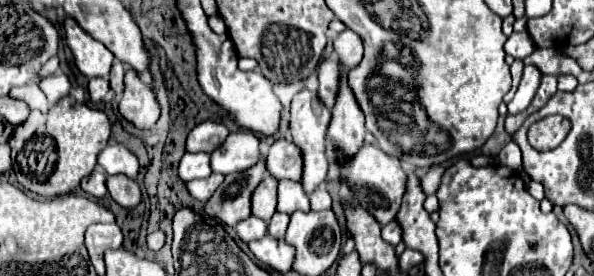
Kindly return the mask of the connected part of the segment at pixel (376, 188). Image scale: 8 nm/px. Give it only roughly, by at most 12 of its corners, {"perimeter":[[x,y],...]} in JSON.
{"perimeter":[[364,143],[352,157],[328,145],[340,181],[380,225],[396,217],[406,173]]}

